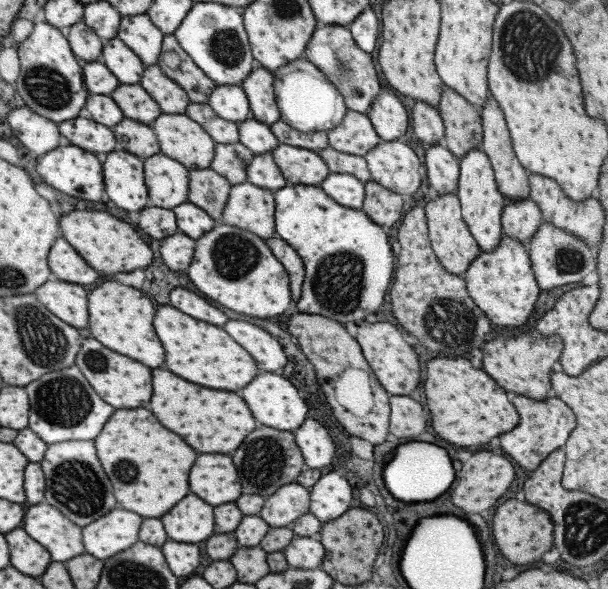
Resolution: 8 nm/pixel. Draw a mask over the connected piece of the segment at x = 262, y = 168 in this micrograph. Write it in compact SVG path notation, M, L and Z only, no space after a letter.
M271 154L253 155L245 168L245 177L246 182L270 191L288 185L288 182L279 173L279 168L273 163Z

